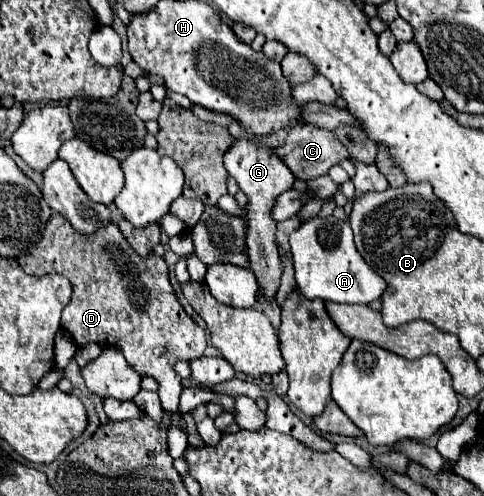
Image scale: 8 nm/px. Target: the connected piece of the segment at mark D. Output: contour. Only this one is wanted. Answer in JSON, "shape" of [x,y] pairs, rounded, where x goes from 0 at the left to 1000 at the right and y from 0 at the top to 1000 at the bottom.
{"shape":[[[116,431],[99,444],[87,484],[41,512],[37,528],[70,556],[99,548],[136,556],[149,569],[153,593],[128,629],[128,661],[161,698],[186,690],[244,698],[285,754],[306,754],[326,770],[339,831],[368,847],[372,867],[384,867],[384,851],[368,827],[376,774],[360,734],[413,722],[426,702],[426,673],[384,633],[360,581],[351,581],[339,520],[322,512],[306,512],[302,520],[285,516],[236,448],[215,452],[194,472],[165,472],[128,431]]]}

